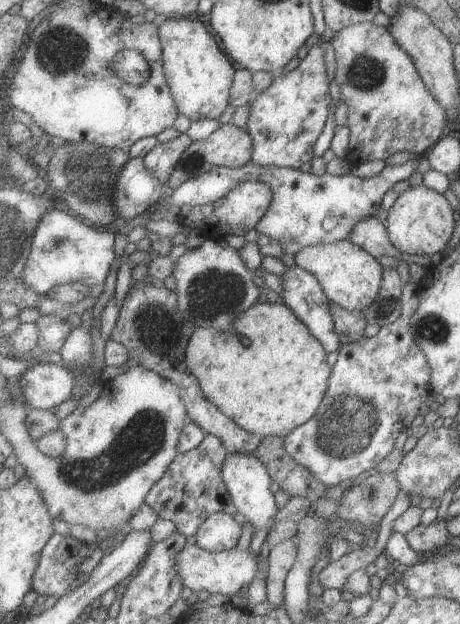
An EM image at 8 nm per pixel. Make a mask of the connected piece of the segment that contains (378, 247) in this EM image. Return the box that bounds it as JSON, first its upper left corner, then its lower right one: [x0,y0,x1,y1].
[348,217,409,262]

